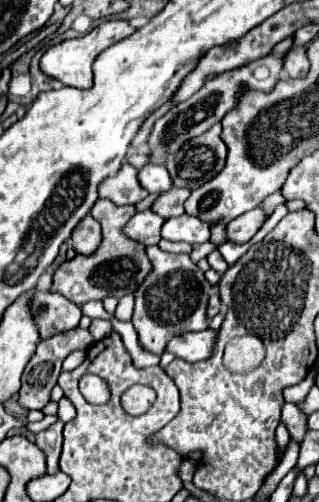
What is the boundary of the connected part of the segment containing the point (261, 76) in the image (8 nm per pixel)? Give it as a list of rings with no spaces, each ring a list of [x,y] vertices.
[[[263,56],[255,62],[249,62],[245,66],[239,66],[235,70],[229,70],[227,74],[219,74],[211,80],[207,80],[203,84],[203,88],[199,92],[195,92],[187,102],[181,102],[177,104],[175,108],[171,108],[165,116],[161,116],[153,130],[151,130],[151,136],[149,136],[149,160],[153,164],[165,164],[167,156],[169,154],[175,154],[185,142],[189,142],[191,138],[207,132],[213,124],[221,122],[223,116],[227,112],[231,112],[239,98],[243,96],[243,92],[247,90],[261,90],[261,92],[271,92],[273,86],[281,80],[283,76],[283,58],[285,56]]]

